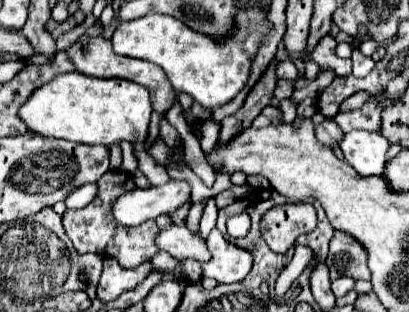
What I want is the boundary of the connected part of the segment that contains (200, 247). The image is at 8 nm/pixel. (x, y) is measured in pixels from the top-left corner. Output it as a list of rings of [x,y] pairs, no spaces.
[[[173,225],[169,229],[161,229],[157,243],[159,243],[159,249],[171,253],[179,261],[195,259],[195,261],[205,263],[211,259],[211,253],[207,249],[207,241],[199,233],[189,231],[187,227]]]

